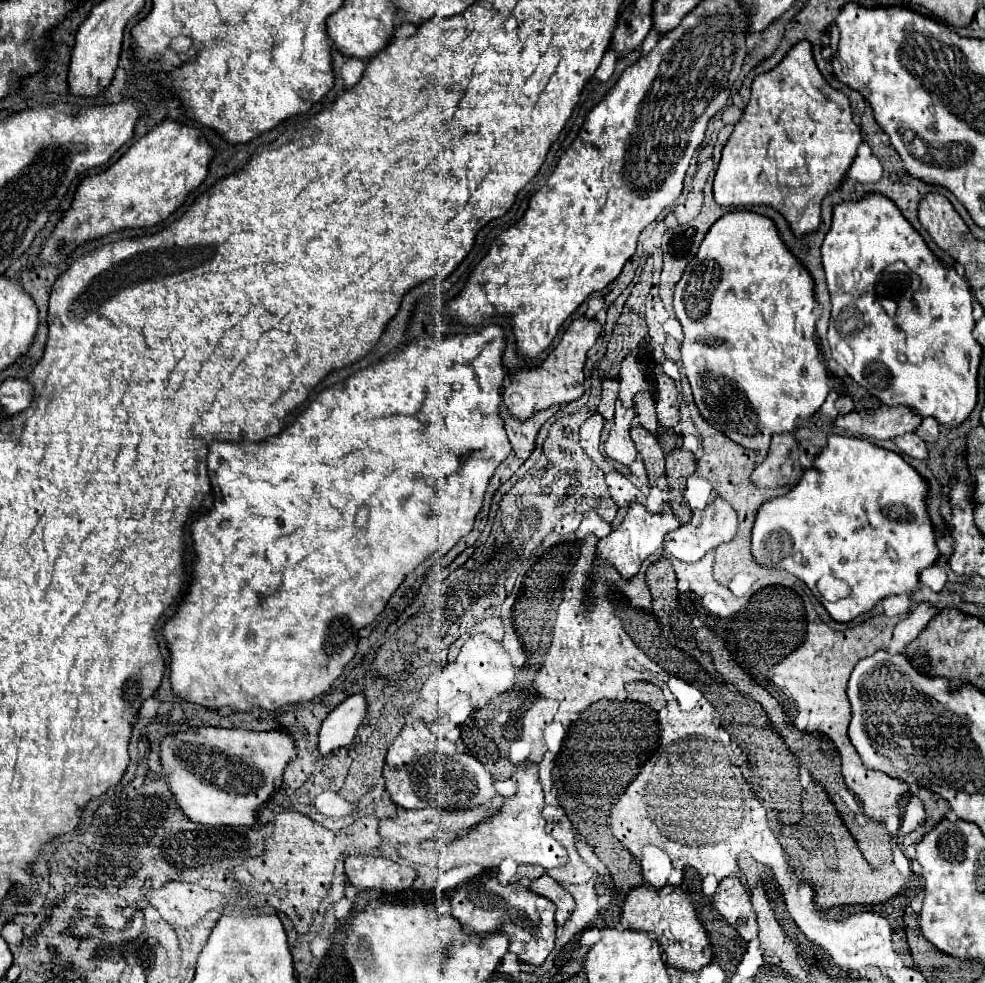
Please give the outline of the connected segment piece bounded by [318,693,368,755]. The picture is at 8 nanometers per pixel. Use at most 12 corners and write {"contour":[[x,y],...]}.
{"contour":[[362,693],[344,699],[322,723],[320,755],[350,745],[364,715]]}

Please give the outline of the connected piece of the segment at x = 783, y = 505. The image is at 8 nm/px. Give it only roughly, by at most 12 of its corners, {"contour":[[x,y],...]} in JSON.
{"contour":[[830,435],[756,511],[752,557],[848,623],[938,557],[926,481]]}

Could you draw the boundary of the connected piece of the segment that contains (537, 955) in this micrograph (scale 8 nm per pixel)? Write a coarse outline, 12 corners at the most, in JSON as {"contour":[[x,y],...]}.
{"contour":[[520,883],[458,887],[452,917],[502,931],[522,963],[556,945],[556,907]]}

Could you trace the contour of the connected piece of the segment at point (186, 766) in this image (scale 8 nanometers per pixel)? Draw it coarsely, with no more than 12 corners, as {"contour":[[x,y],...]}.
{"contour":[[198,727],[160,761],[190,821],[256,823],[292,735]]}

